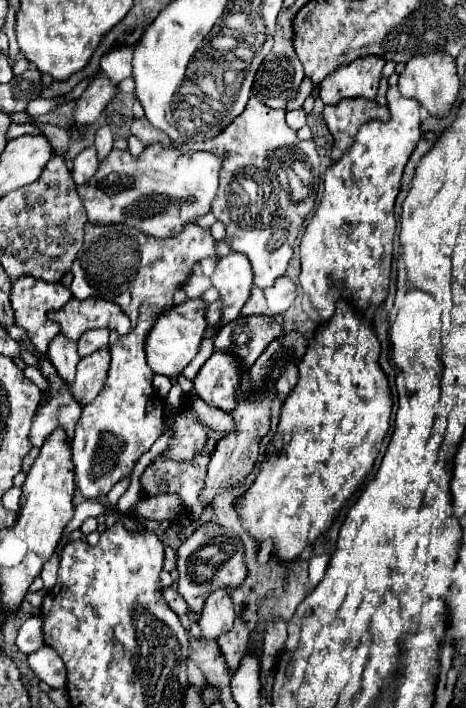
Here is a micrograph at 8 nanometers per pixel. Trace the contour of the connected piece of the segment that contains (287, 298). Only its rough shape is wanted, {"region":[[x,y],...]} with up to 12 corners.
{"region":[[284,275],[264,291],[268,312],[283,314],[296,299]]}

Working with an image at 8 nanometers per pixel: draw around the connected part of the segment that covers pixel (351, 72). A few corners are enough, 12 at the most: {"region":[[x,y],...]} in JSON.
{"region":[[382,57],[342,65],[320,85],[324,105],[374,99]]}

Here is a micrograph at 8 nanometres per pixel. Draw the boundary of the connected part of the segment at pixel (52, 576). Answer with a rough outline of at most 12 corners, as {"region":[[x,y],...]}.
{"region":[[54,553],[44,565],[40,577],[44,591],[56,583],[60,567],[60,553]]}

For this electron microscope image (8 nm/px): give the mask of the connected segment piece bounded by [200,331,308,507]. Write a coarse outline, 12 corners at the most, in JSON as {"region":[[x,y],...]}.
{"region":[[274,339],[242,379],[236,431],[208,463],[202,505],[236,489],[254,469],[270,429],[270,401],[288,361],[308,341]]}

